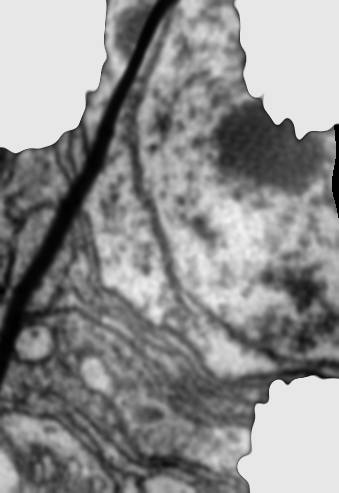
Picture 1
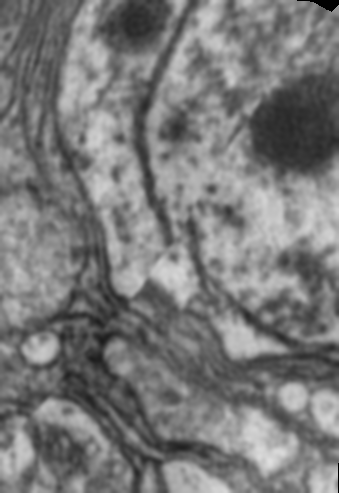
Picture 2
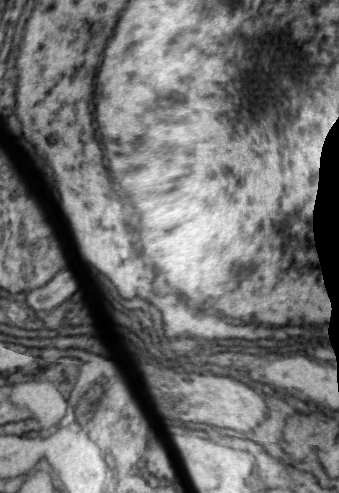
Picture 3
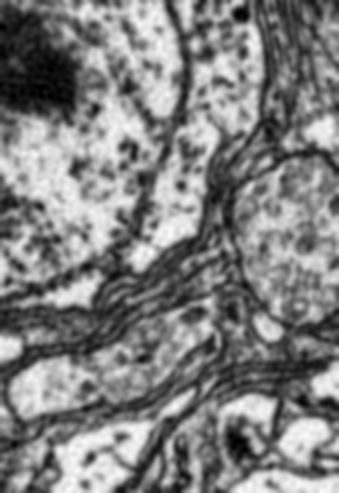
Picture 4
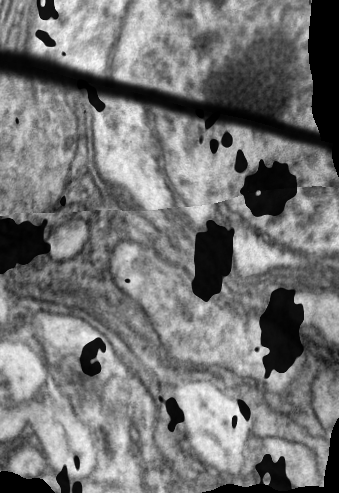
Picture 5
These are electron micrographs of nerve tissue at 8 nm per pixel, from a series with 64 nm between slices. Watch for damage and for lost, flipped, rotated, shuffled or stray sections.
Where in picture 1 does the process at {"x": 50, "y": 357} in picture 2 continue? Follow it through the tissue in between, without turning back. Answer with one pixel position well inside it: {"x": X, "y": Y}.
{"x": 34, "y": 343}

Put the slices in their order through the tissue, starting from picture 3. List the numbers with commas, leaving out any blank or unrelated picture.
3, 4, 5, 2, 1

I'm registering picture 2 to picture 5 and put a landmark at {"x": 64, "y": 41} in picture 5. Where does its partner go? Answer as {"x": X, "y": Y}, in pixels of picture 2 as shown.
{"x": 92, "y": 95}

